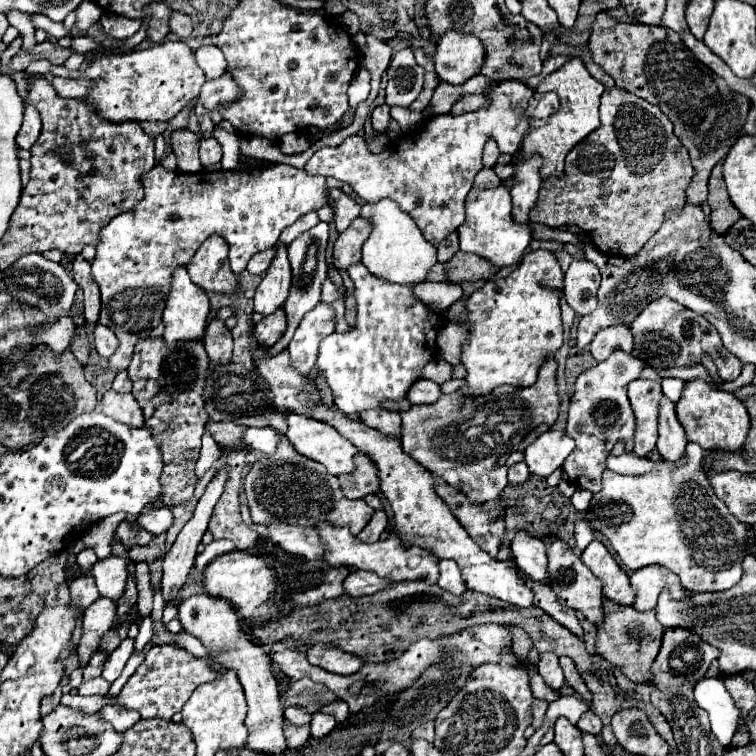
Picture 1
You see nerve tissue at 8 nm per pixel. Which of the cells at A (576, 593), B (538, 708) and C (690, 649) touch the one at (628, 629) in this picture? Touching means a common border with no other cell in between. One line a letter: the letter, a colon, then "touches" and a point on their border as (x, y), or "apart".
A: touches (602, 612)
B: apart
C: touches (655, 656)

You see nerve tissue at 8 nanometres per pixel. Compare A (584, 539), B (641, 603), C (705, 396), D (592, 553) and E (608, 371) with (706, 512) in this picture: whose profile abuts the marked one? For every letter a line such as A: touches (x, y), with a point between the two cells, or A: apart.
A: touches (587, 524)
B: touches (667, 569)
C: touches (697, 443)
D: touches (610, 549)
E: touches (600, 482)

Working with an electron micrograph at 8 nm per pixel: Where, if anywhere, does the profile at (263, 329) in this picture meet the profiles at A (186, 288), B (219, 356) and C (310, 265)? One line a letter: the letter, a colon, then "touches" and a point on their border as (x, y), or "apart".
A: apart
B: apart
C: touches (286, 327)

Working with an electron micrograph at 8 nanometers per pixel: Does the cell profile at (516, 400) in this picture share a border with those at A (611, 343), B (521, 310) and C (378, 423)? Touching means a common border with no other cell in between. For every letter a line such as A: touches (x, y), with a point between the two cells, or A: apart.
A: apart
B: touches (508, 384)
C: touches (400, 426)

